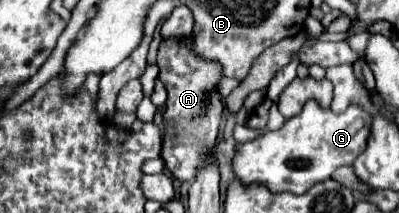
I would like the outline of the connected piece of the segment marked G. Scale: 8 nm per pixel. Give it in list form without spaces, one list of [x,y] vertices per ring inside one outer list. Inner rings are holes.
[[[308,100],[302,112],[282,124],[274,132],[264,132],[256,140],[242,144],[232,160],[236,178],[246,184],[260,182],[272,192],[304,194],[316,182],[324,182],[340,166],[352,166],[356,156],[364,152],[372,116],[356,104],[346,112],[334,114],[330,108],[320,108],[316,100]]]

